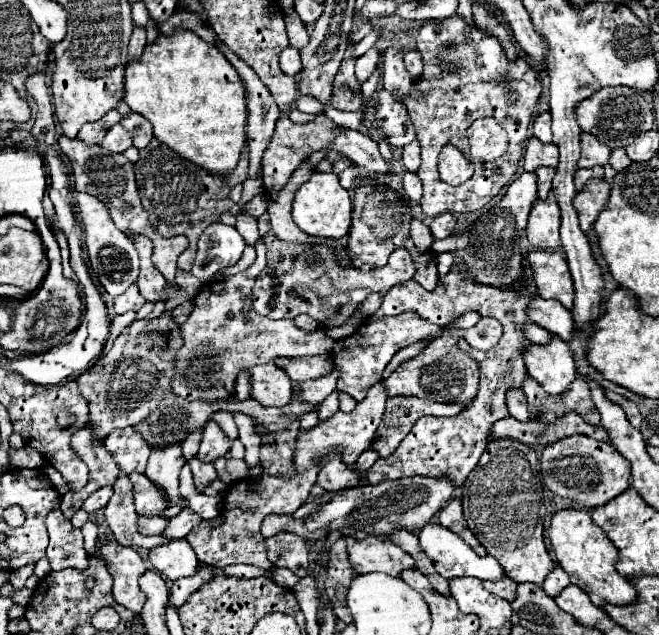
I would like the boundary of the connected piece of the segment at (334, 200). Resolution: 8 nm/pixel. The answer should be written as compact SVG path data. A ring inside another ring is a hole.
M315 172L311 176L311 180L307 184L303 184L295 194L293 220L303 232L307 232L311 236L333 238L333 240L343 238L349 232L349 224L351 224L351 196L339 184L339 178L333 172L331 174Z

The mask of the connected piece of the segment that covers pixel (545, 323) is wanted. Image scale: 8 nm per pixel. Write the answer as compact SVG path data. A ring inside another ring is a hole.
M535 292L535 300L531 300L531 308L527 308L527 316L529 316L529 322L539 324L553 336L559 336L565 342L571 340L571 332L573 332L571 312L563 308L559 302L543 300Z

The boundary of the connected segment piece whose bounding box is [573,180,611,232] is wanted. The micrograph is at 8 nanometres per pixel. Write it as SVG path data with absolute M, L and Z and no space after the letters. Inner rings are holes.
M591 180L591 184L587 184L587 188L583 188L581 192L575 194L573 206L579 214L579 226L583 232L591 230L595 218L605 208L605 204L609 200L609 188L611 186L605 180Z

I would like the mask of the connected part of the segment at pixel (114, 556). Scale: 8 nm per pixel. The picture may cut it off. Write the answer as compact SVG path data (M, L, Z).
M105 542L99 548L101 558L107 562L109 572L115 578L113 598L117 604L125 606L133 614L139 614L145 604L145 594L139 588L139 578L147 570L145 562L135 548L121 546L119 542Z

